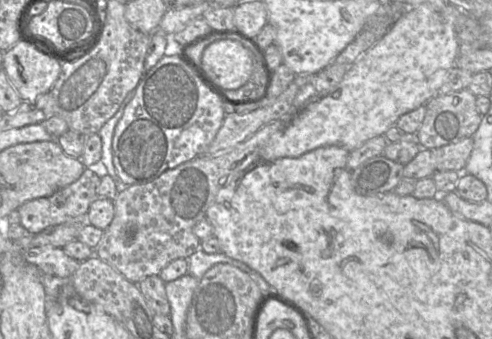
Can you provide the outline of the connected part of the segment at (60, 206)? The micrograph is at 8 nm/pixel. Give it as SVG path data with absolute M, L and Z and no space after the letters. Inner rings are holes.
M85 168L75 182L57 190L50 196L27 201L18 207L20 224L30 233L37 234L47 227L63 224L74 218L86 217L91 202L98 197L96 190L100 179L93 171Z

